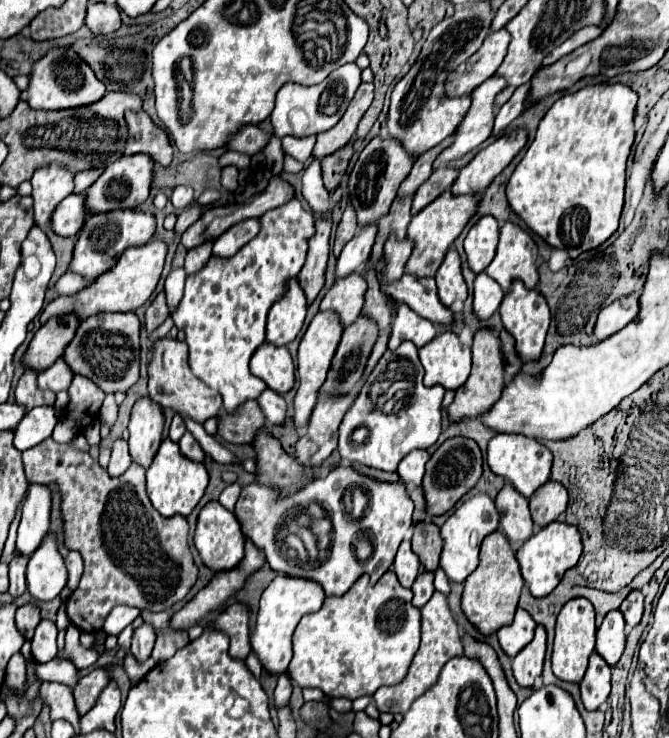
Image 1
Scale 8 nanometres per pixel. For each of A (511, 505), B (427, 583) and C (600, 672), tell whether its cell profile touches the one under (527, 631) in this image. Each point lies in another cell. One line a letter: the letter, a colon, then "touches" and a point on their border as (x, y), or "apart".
A: apart
B: apart
C: apart

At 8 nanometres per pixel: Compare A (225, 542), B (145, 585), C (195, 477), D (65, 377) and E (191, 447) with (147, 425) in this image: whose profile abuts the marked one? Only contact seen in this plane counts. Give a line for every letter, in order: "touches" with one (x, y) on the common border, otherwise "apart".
A: apart
B: touches (139, 465)
C: touches (154, 456)
D: apart
E: apart

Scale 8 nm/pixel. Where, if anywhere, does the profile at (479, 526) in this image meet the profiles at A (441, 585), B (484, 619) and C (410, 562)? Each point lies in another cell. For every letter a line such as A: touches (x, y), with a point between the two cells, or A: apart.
A: touches (444, 572)
B: touches (475, 569)
C: apart

